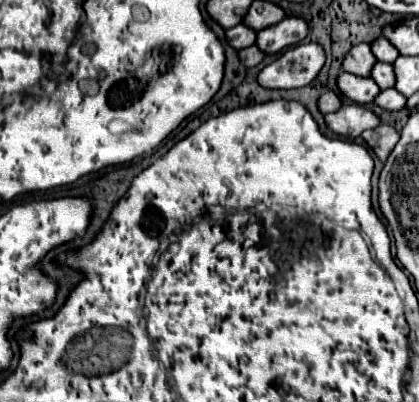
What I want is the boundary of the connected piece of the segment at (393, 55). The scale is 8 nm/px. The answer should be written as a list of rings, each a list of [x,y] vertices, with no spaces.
[[[380,36],[380,38],[376,38],[372,42],[372,52],[374,52],[374,56],[380,62],[388,62],[388,64],[392,64],[400,56],[400,52],[396,50],[396,46],[388,38],[384,38],[384,36]]]

